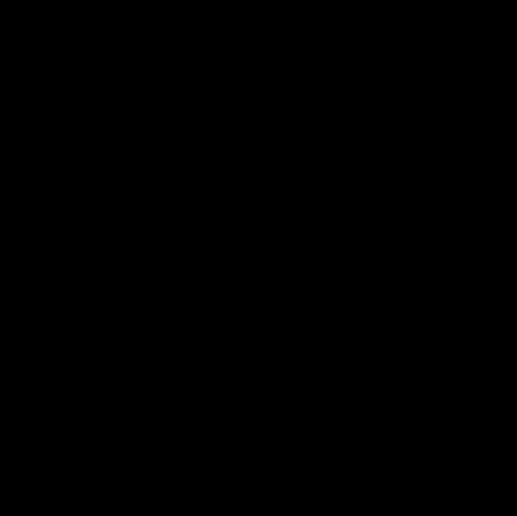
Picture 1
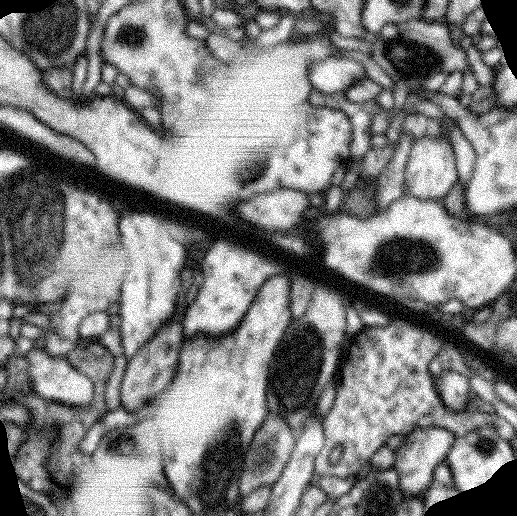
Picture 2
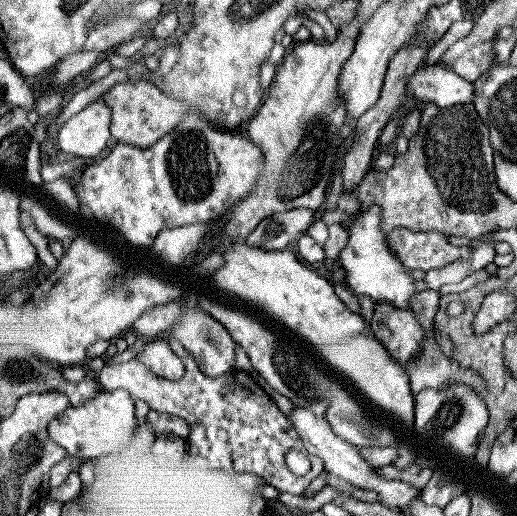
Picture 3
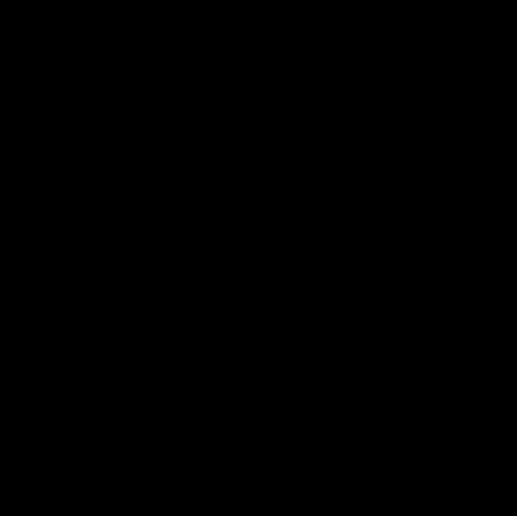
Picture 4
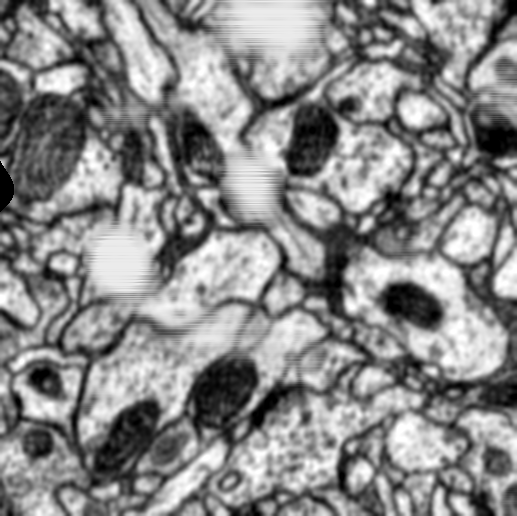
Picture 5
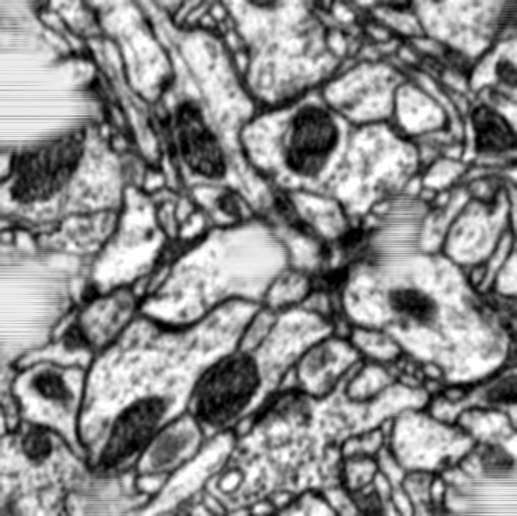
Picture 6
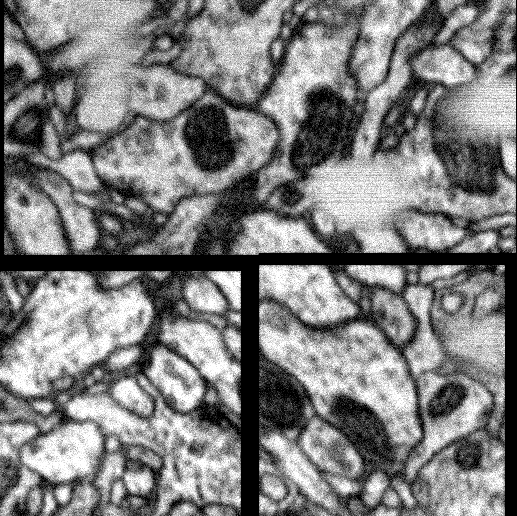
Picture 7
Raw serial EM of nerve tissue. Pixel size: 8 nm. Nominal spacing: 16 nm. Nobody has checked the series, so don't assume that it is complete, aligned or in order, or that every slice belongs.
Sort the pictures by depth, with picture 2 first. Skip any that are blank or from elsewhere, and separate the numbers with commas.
2, 5, 6, 3, 7

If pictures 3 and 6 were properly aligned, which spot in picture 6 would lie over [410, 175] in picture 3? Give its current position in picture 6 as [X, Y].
[96, 159]

